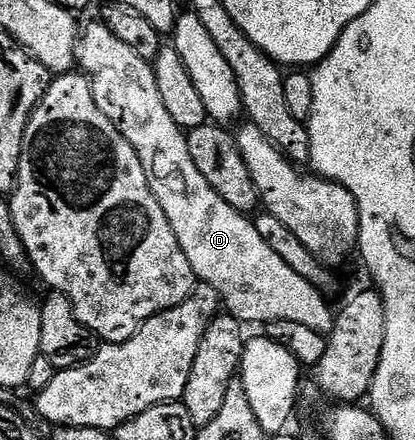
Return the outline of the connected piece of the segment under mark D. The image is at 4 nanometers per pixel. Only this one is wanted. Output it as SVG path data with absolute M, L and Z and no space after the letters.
M95 23L81 30L78 47L76 50L76 61L80 66L81 72L89 77L94 86L94 98L96 99L96 107L100 107L100 111L104 111L104 115L108 115L108 119L114 121L114 126L120 131L120 135L124 135L124 139L128 139L128 143L132 143L132 147L136 151L136 155L140 159L140 163L144 167L144 175L148 175L148 183L152 187L152 195L156 195L156 203L160 203L160 207L164 207L164 215L168 215L168 223L172 223L172 231L176 231L176 239L180 243L180 247L184 251L184 255L188 255L188 263L192 263L192 271L195 278L201 284L210 285L218 293L219 298L224 302L225 312L230 313L233 317L237 317L243 323L249 321L259 321L265 323L267 321L279 321L280 319L289 319L296 323L305 323L306 326L312 327L312 331L320 331L326 335L334 328L335 310L330 310L327 298L321 289L318 289L312 283L308 283L308 279L300 279L300 275L296 275L296 271L292 271L292 267L288 267L288 263L284 263L284 259L280 259L280 255L276 255L276 251L272 251L272 247L268 247L268 243L264 243L264 239L260 235L260 231L256 231L253 220L247 214L234 210L232 206L224 201L212 189L207 179L204 179L199 168L192 161L192 154L188 151L188 143L186 142L186 133L176 122L172 120L172 115L168 115L168 110L164 107L164 102L160 99L160 90L156 87L156 75L154 74L154 66L149 61L140 59L140 55L136 55L136 51L132 51L132 47L128 47L121 39L116 39L116 35L112 35L112 31L108 31L108 27L101 23Z

